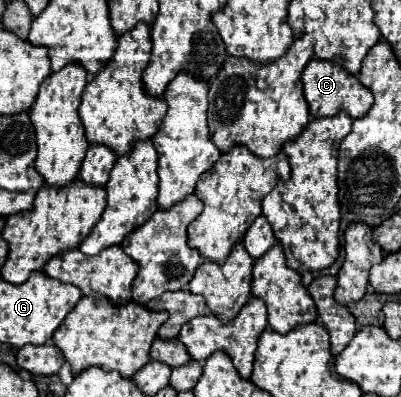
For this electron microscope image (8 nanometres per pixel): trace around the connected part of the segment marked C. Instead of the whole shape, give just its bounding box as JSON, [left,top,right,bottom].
[301,58,373,118]

